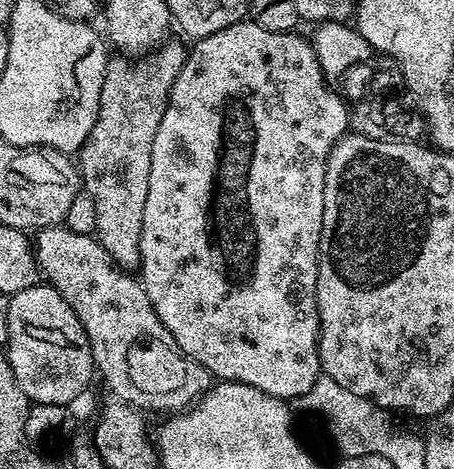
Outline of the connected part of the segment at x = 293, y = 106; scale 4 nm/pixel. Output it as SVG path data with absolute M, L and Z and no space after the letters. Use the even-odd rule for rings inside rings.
M243 20L232 24L228 28L220 28L220 32L212 32L212 36L197 39L189 47L184 68L180 68L180 76L170 93L168 104L164 108L164 116L160 116L160 128L156 128L156 140L152 140L152 168L148 172L148 192L150 198L144 200L144 224L140 232L140 281L156 316L161 320L162 327L176 340L176 344L185 354L192 356L192 360L199 362L215 379L224 382L239 382L248 384L252 388L260 388L273 398L283 400L300 400L305 396L312 384L322 374L322 365L318 355L318 305L316 304L316 276L318 275L318 249L320 248L320 232L324 224L324 176L326 175L326 161L334 145L340 141L351 129L351 111L346 110L346 102L338 95L339 91L331 86L324 71L320 68L320 60L316 60L316 52L309 41L306 42L298 32L281 34L268 32L268 28L260 28L260 24Z

